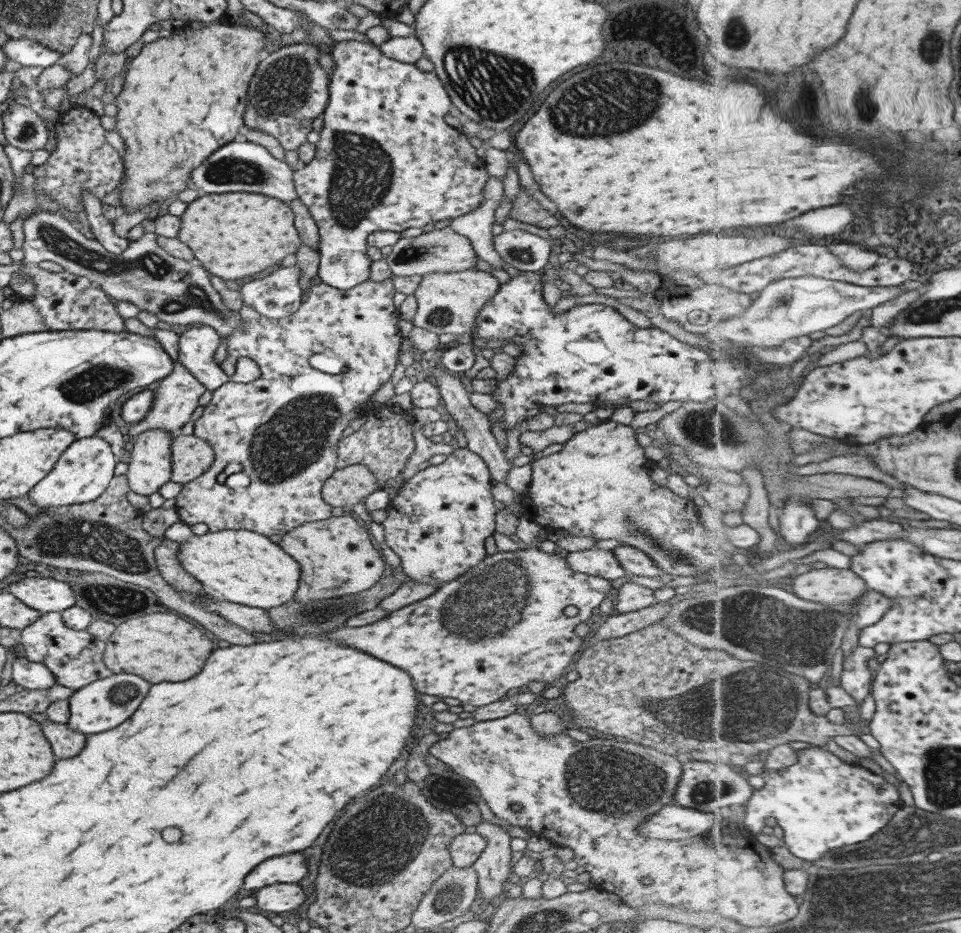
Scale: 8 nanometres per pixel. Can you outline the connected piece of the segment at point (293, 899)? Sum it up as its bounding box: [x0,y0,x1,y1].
[253,883,306,912]

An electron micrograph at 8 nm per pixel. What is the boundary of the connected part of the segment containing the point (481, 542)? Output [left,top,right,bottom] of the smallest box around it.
[380,448,498,587]

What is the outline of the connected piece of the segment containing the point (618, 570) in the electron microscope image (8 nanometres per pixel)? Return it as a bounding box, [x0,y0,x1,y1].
[565,549,627,581]

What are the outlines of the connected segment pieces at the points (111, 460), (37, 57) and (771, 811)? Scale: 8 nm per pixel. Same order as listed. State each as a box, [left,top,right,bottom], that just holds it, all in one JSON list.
[[28,436,118,508],[1,37,64,67],[739,747,905,861]]

